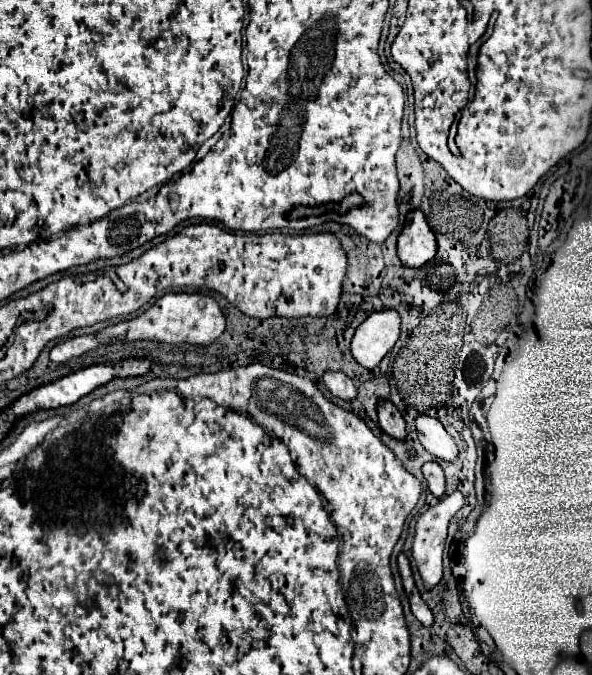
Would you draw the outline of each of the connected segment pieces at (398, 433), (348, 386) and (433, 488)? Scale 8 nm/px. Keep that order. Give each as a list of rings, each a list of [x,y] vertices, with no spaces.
[[[380,402],[378,404],[378,420],[380,426],[386,434],[390,434],[396,440],[404,440],[406,438],[406,422],[400,414],[400,410],[392,404],[392,402]]]
[[[328,372],[322,376],[322,380],[328,386],[328,390],[342,400],[352,400],[358,394],[354,382],[344,372]]]
[[[426,462],[422,466],[422,474],[428,482],[428,488],[430,492],[436,496],[436,498],[442,498],[444,496],[444,472],[440,468],[438,462]]]

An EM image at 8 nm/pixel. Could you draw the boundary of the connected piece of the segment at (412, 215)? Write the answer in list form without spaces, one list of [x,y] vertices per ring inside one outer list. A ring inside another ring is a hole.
[[[410,210],[398,236],[398,258],[408,268],[420,268],[436,254],[436,236],[420,210]]]

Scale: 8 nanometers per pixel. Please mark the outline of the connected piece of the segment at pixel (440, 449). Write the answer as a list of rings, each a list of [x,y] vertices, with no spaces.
[[[420,414],[416,418],[416,430],[418,430],[418,440],[420,444],[436,458],[442,460],[456,460],[458,458],[458,446],[456,442],[450,438],[450,434],[444,430],[444,426],[428,416],[428,414]]]

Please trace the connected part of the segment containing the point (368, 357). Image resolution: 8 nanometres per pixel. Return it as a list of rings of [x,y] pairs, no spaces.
[[[396,310],[372,312],[352,338],[354,358],[368,370],[376,368],[380,360],[394,348],[400,336],[400,316]]]

